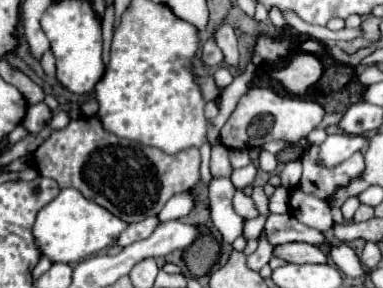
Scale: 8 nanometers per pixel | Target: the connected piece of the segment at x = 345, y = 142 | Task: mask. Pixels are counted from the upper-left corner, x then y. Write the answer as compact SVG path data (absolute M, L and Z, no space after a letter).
M337 133L337 135L329 135L323 141L323 145L319 147L319 155L327 167L333 167L349 159L353 153L361 151L365 145L367 145L367 139L363 135Z

